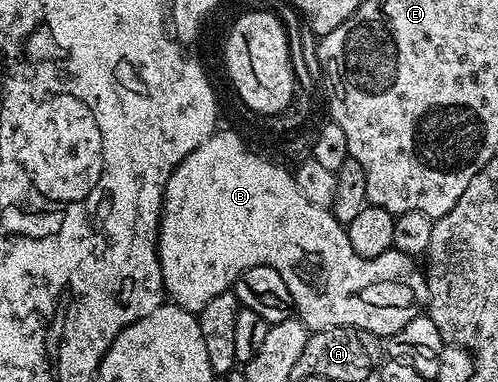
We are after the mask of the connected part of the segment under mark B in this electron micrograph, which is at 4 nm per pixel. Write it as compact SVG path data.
M218 136L218 140L210 140L210 144L206 144L206 148L198 148L198 152L192 153L190 160L174 165L172 174L166 179L162 223L158 225L158 257L160 258L162 287L165 295L184 310L195 314L202 312L204 306L208 306L208 302L212 302L212 298L216 298L216 294L231 291L235 279L244 270L261 264L272 266L272 270L276 270L280 274L280 278L284 278L284 282L288 282L288 294L292 294L294 299L297 319L301 320L310 332L323 332L329 328L356 327L364 332L371 332L373 336L379 338L385 337L384 334L387 332L387 337L392 338L399 332L403 324L412 322L412 318L423 315L424 309L427 307L426 274L419 265L418 268L414 265L417 264L415 257L406 256L402 252L393 250L380 254L376 258L364 258L360 254L356 254L356 250L352 250L352 242L348 242L348 234L344 225L335 218L329 208L312 206L312 202L308 202L308 198L304 198L304 194L300 194L300 186L286 180L286 176L282 176L282 172L278 172L278 168L270 168L270 164L262 164L262 160L258 160L258 156L250 156L250 152L246 152L246 148L242 148L242 144L238 144L238 140L234 140L234 136Z

